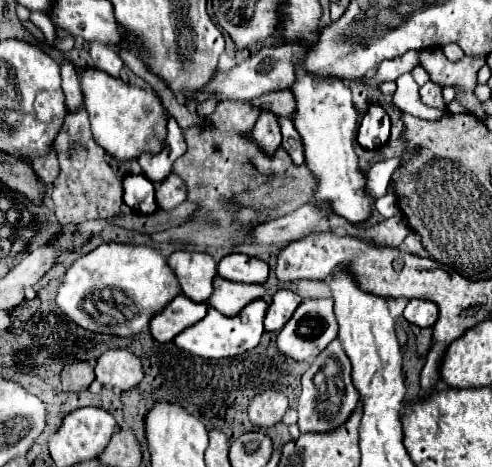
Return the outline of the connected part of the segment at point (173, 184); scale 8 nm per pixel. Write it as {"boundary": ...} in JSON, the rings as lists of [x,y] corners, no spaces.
{"boundary":[[[172,172],[170,180],[162,180],[156,184],[156,204],[162,210],[172,210],[186,200],[186,186],[184,182]]]}

